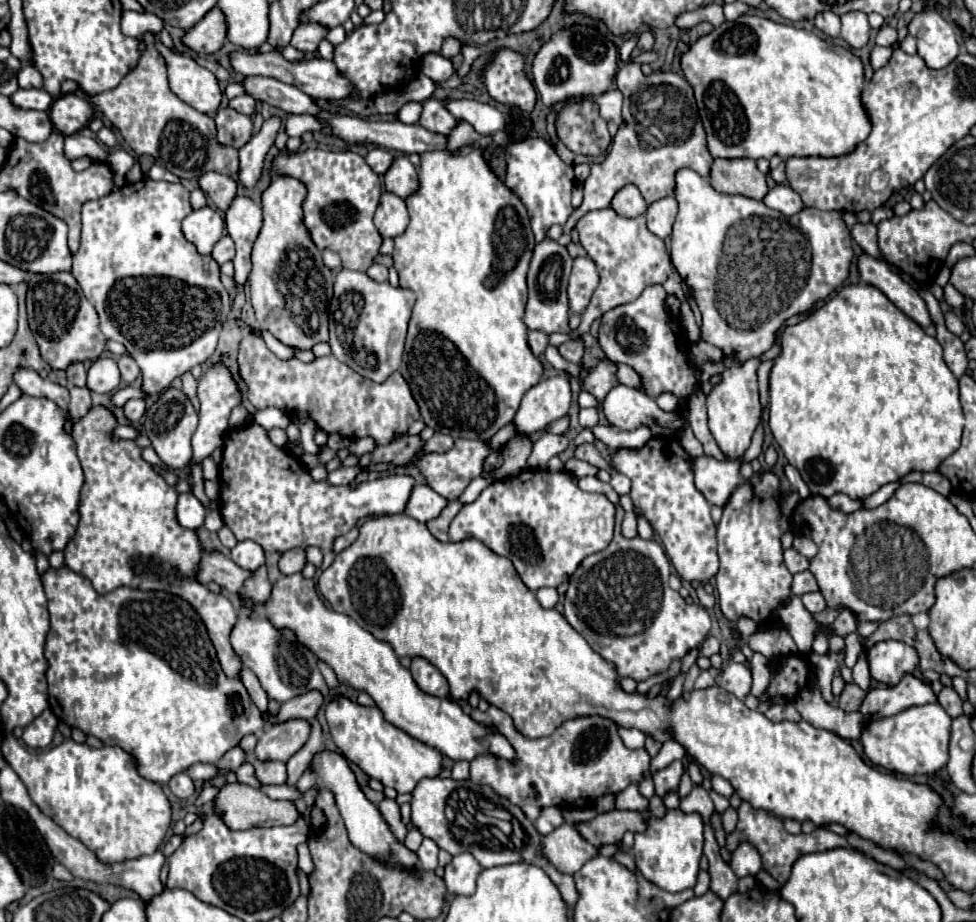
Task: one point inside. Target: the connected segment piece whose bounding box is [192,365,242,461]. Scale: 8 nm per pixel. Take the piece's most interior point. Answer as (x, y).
(218, 394)

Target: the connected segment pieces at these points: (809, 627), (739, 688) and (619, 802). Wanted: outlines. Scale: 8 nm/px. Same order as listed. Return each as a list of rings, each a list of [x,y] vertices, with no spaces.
[[[790,595],[790,601],[782,603],[776,611],[778,611],[778,617],[780,617],[782,625],[788,627],[788,631],[790,631],[790,635],[794,639],[798,651],[810,653],[812,651],[814,633],[816,633],[816,621],[804,609],[800,597]]]
[[[728,661],[728,663],[724,663],[722,673],[716,679],[716,685],[726,689],[728,693],[736,695],[740,701],[744,701],[744,697],[750,693],[752,673],[746,665],[736,663],[736,661]]]
[[[628,785],[622,793],[616,795],[616,809],[630,809],[630,811],[646,811],[650,809],[650,801],[640,795],[636,785]]]

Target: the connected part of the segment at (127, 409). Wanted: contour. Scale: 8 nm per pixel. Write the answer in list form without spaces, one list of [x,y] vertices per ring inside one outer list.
[[[130,399],[126,405],[124,405],[124,413],[126,417],[132,421],[132,423],[138,423],[140,417],[144,415],[144,409],[146,409],[146,401],[144,399]]]

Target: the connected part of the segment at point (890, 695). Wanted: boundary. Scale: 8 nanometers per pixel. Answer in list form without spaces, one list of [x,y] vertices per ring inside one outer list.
[[[906,673],[898,685],[894,687],[874,687],[868,691],[860,713],[864,719],[878,719],[886,715],[896,715],[902,709],[908,709],[912,705],[924,705],[934,703],[936,695],[932,693],[930,685],[926,685],[922,679],[918,679],[912,673]]]

